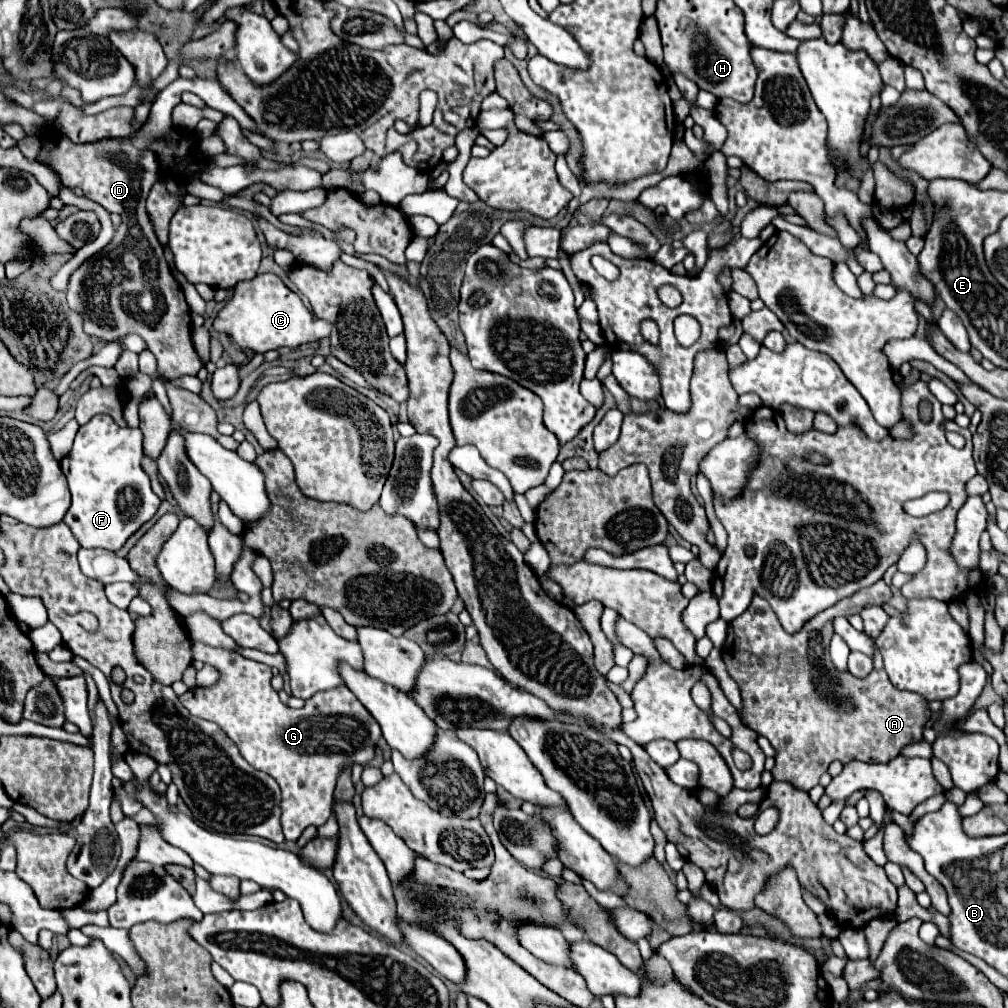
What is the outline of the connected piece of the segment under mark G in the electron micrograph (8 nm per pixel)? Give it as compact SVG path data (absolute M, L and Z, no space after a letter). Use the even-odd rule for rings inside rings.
M192 642L192 654L194 654L194 660L202 660L204 664L214 666L220 678L218 678L218 684L210 688L190 688L186 694L180 696L180 702L194 716L216 722L232 738L232 742L238 746L240 754L248 760L250 766L270 774L280 784L282 830L286 840L296 842L306 826L324 824L332 812L332 790L336 786L336 778L340 776L340 772L346 768L352 768L354 764L366 766L366 762L374 758L376 742L382 738L382 732L374 716L366 712L366 706L362 706L362 702L346 686L314 694L300 710L290 708L280 702L278 692L272 688L270 684L272 676L266 664L256 664L240 654L234 654L222 648L210 648L198 642Z

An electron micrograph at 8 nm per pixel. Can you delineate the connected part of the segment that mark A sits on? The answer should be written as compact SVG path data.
M878 580L870 588L862 588L860 592L826 608L826 612L820 612L818 616L814 616L814 620L808 620L796 634L788 634L778 624L778 618L774 616L770 604L764 598L754 596L748 610L728 622L728 636L722 646L722 660L730 678L740 688L744 724L764 734L776 750L776 764L772 770L776 780L788 780L802 790L810 790L818 784L820 776L834 760L840 760L844 764L850 760L888 762L900 754L902 746L922 740L922 728L930 718L930 710L922 696L912 692L898 692L898 688L890 684L890 678L884 670L872 670L872 674L862 680L854 678L850 672L838 672L828 656L830 636L834 634L832 620L836 616L848 618L852 614L860 614L866 606L882 606L890 598L890 586L884 580Z

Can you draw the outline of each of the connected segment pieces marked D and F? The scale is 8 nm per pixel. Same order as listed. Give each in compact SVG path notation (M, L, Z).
M60 136L58 148L54 152L42 150L38 154L38 160L46 160L60 174L60 180L68 188L82 188L86 198L102 204L108 212L116 212L122 216L122 224L116 230L112 242L96 256L88 258L70 276L68 306L84 314L84 332L104 342L120 340L126 334L136 332L144 338L144 342L156 356L158 372L162 378L180 378L184 374L192 374L192 376L198 374L198 370L202 368L202 362L190 340L190 308L184 300L184 292L180 284L174 280L170 272L170 266L164 258L162 244L154 234L154 228L150 224L150 218L146 216L146 206L144 206L150 188L160 178L160 164L156 154L152 150L138 150L126 142L116 142L108 138L92 144L74 144L72 140L66 140L66 136Z
M106 414L94 416L88 424L80 426L70 454L60 460L72 492L72 506L64 522L80 546L114 552L156 514L160 498L150 488L150 478L142 468L142 456L140 428L120 428Z

